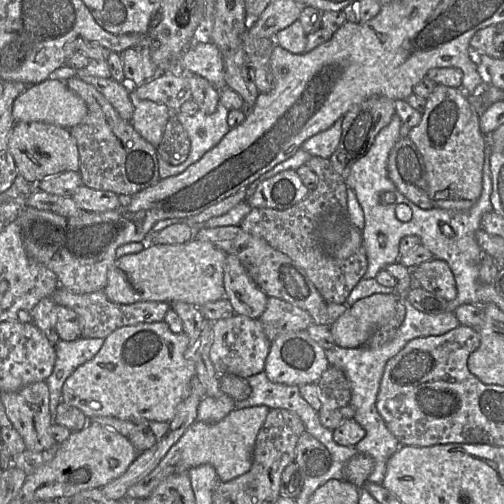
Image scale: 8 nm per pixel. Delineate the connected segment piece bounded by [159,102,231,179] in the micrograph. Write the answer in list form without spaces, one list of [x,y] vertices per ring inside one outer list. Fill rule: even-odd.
[[[219,102],[213,114],[206,114],[201,109],[193,116],[175,112],[190,139],[190,153],[186,160],[178,165],[171,165],[159,159],[159,178],[165,179],[182,173],[216,146],[231,130],[227,123],[229,111]]]

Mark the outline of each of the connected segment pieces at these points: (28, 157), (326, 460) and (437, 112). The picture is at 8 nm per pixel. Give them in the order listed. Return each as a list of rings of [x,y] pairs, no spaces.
[[[15,122],[8,141],[18,175],[30,183],[64,171],[79,171],[80,161],[77,143],[70,130],[44,122]]]
[[[304,431],[297,442],[293,463],[304,477],[316,477],[329,469],[331,457],[323,444]]]
[[[437,85],[429,95],[420,123],[407,135],[422,154],[427,171],[428,195],[433,206],[449,210],[466,211],[476,204],[483,189],[483,168],[486,139],[480,128],[480,116],[460,88]]]

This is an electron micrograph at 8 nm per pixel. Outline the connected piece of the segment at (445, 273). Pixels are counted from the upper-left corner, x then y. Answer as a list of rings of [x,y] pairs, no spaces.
[[[434,258],[408,269],[414,286],[423,288],[447,302],[456,298],[456,282],[447,262]]]

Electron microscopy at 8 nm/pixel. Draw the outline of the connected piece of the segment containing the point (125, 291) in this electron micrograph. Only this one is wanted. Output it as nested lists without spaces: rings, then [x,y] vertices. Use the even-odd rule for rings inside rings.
[[[191,239],[181,244],[148,244],[142,251],[116,258],[107,275],[104,293],[112,302],[132,304],[139,301],[182,301],[201,307],[203,304],[226,299],[223,276],[227,253],[209,242]]]

